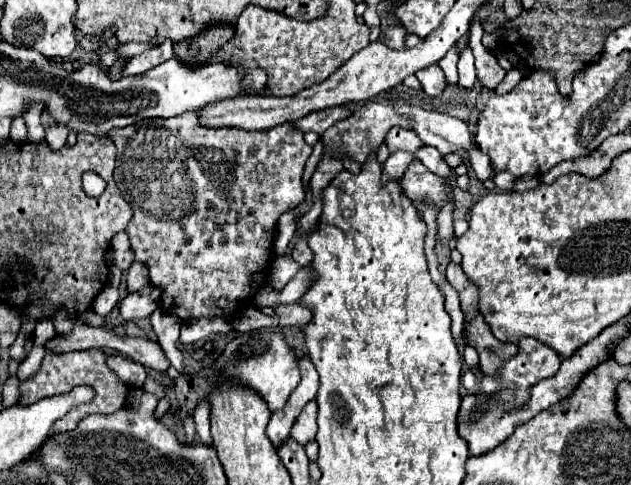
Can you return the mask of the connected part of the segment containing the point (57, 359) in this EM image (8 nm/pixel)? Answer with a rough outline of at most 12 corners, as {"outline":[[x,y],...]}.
{"outline":[[48,352],[40,372],[20,384],[20,402],[78,384],[96,400],[56,422],[52,436],[88,414],[122,408],[126,386],[94,352]]}

